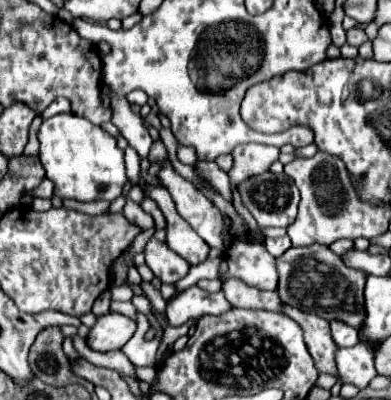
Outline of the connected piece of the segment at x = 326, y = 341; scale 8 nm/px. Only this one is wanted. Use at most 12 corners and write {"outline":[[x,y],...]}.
{"outline":[[282,304],[298,322],[318,372],[336,374],[330,326],[324,318]]}

